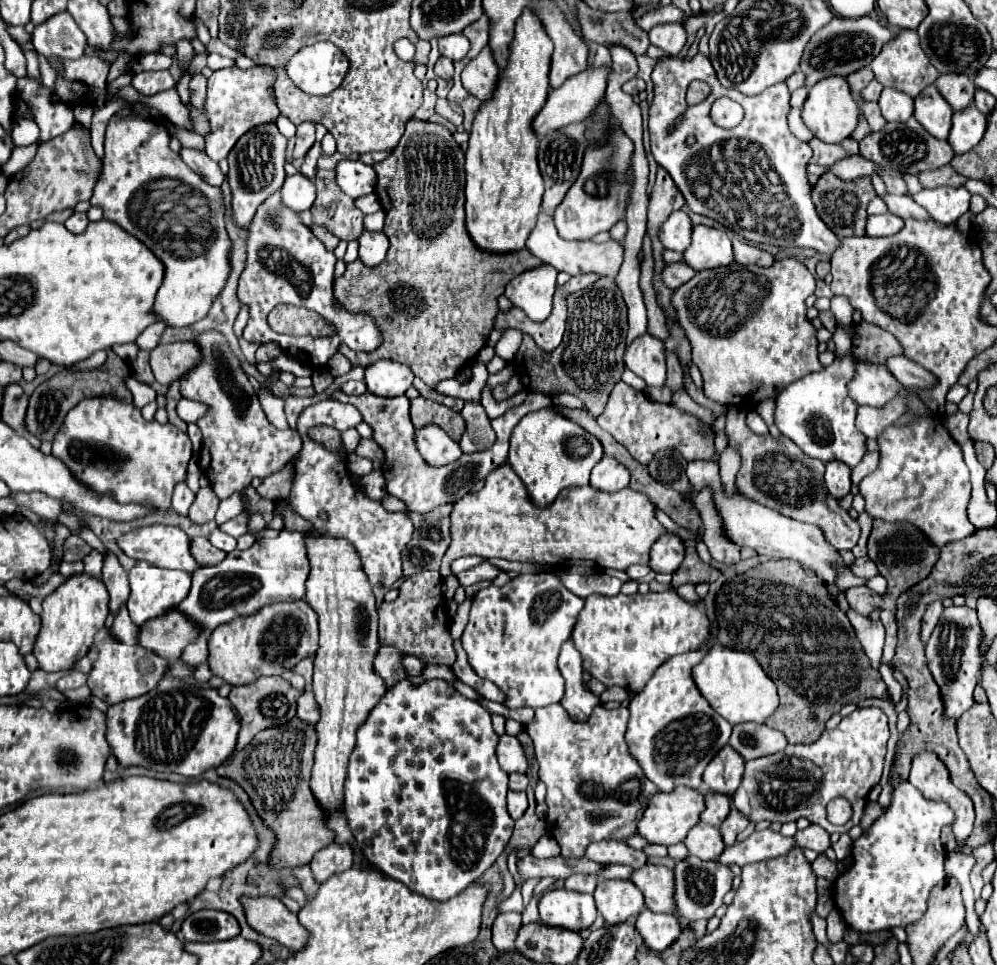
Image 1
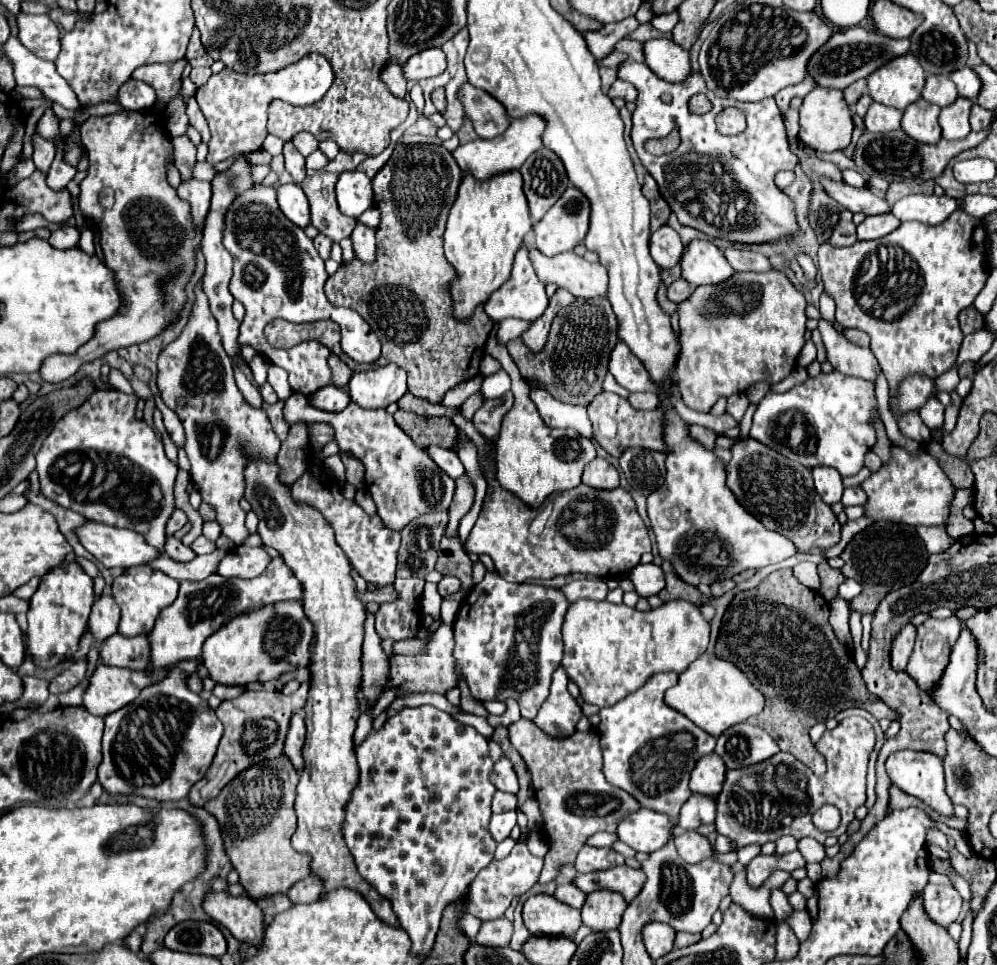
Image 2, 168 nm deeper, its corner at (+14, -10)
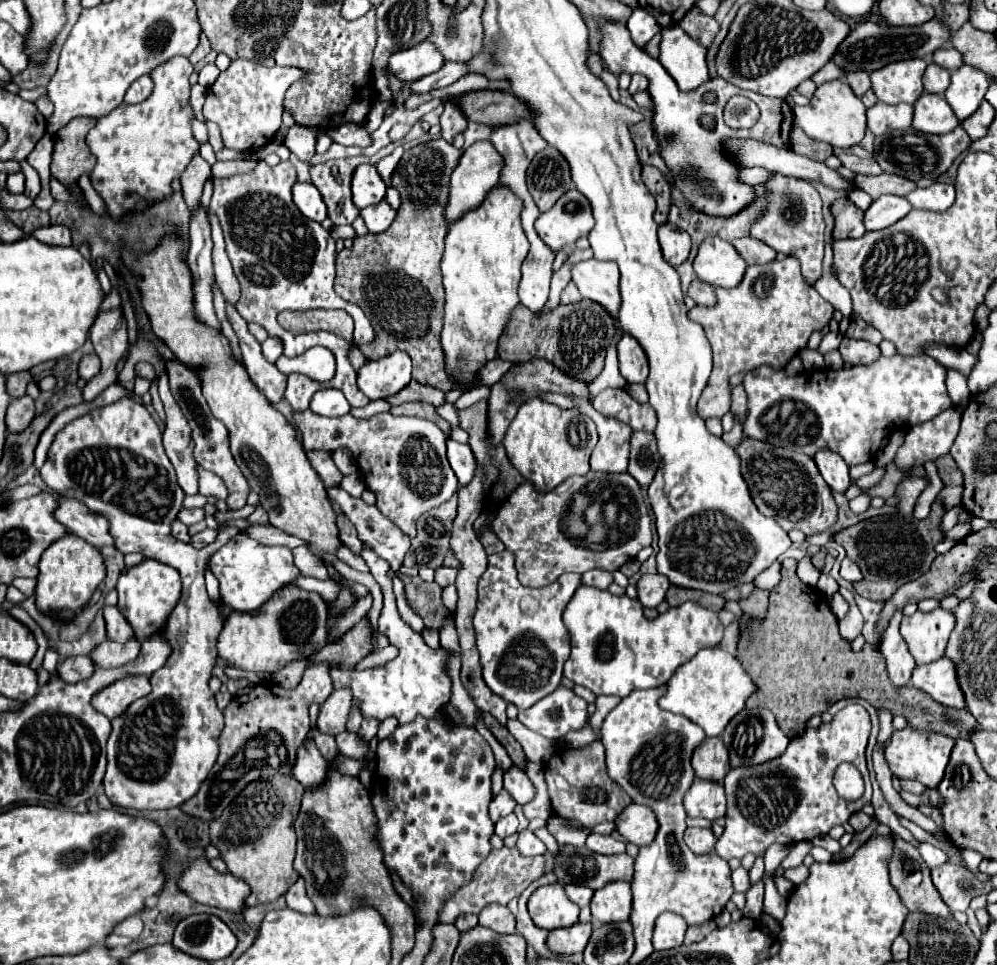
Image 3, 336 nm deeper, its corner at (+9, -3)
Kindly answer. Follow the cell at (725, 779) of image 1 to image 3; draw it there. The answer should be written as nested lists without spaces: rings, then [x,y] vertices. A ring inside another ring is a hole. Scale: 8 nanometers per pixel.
[[[707,737],[693,753],[695,777],[721,783],[729,771],[729,757],[721,737]]]

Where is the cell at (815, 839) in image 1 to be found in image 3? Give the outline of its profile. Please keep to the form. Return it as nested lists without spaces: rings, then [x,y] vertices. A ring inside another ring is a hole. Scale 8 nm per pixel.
[[[829,835],[817,836],[811,840],[812,844],[828,850],[831,854],[836,854],[841,850],[838,840],[831,838]]]

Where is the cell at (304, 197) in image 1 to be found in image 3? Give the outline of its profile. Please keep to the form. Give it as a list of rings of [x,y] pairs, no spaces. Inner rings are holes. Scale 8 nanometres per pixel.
[[[295,183],[293,185],[293,201],[307,219],[321,223],[327,217],[327,207],[321,199],[321,193],[315,189],[313,183]]]

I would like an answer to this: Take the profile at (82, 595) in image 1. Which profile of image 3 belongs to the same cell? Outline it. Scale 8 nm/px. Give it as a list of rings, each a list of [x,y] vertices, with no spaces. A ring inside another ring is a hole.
[[[67,535],[59,541],[55,541],[41,557],[39,565],[41,573],[37,577],[37,587],[35,587],[35,603],[41,613],[59,619],[59,621],[71,621],[77,613],[81,613],[95,589],[101,585],[105,579],[105,565],[101,559],[101,553],[81,541],[79,537]]]

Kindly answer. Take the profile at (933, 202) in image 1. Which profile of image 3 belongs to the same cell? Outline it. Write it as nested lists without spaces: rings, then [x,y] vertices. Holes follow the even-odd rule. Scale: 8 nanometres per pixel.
[[[933,183],[925,189],[915,189],[907,195],[907,201],[913,209],[925,209],[925,211],[937,211],[943,213],[955,203],[955,189],[953,185],[945,183]]]

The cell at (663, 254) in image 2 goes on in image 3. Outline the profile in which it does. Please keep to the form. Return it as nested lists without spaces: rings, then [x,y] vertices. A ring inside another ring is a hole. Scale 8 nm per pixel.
[[[665,223],[659,227],[659,245],[661,245],[665,261],[669,265],[677,267],[689,257],[691,237],[687,231],[683,231],[671,223]]]

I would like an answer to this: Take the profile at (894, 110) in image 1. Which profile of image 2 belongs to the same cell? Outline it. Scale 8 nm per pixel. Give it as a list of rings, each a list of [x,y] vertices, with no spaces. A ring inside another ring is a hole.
[[[874,104],[868,108],[864,116],[864,126],[866,132],[892,132],[900,130],[900,120],[902,120],[902,110],[888,108],[884,104]]]

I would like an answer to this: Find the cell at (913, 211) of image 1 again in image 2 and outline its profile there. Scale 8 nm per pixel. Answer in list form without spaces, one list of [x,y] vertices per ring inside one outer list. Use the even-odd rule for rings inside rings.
[[[820,178],[820,184],[828,196],[832,196],[838,204],[848,208],[850,212],[862,212],[866,216],[890,212],[890,206],[884,204],[884,198],[874,196],[868,188],[854,188],[844,182],[834,182],[830,178]]]

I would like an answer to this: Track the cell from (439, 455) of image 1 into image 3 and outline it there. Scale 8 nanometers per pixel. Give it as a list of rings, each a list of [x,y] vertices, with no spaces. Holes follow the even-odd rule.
[[[447,439],[447,459],[459,479],[459,485],[467,485],[473,479],[473,471],[477,465],[469,445],[461,445],[453,439]]]

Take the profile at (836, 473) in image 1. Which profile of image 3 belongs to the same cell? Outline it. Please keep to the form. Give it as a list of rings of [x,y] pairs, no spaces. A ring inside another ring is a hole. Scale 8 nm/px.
[[[819,451],[817,457],[813,457],[813,459],[821,471],[821,477],[833,491],[845,493],[849,489],[849,485],[851,485],[849,465],[841,459],[841,455],[837,455],[833,451]]]

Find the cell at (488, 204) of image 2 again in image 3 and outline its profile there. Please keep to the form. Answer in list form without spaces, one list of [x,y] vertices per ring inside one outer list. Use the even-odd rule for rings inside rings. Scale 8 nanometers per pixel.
[[[497,185],[493,191],[489,191],[489,197],[485,197],[477,209],[465,213],[461,221],[449,225],[445,253],[441,259],[445,285],[445,325],[441,333],[441,345],[445,351],[447,371],[461,381],[457,387],[473,385],[477,371],[489,359],[497,357],[497,341],[507,325],[509,313],[519,303],[517,283],[521,279],[521,263],[529,251],[529,241],[521,229],[521,209],[521,199],[513,197],[505,185]]]

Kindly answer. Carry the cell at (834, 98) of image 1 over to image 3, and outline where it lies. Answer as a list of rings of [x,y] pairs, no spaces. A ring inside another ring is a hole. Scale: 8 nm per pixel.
[[[845,79],[829,81],[817,87],[811,103],[807,107],[795,107],[795,125],[799,125],[811,139],[829,143],[831,147],[851,147],[857,145],[865,135],[865,105],[851,91]]]

